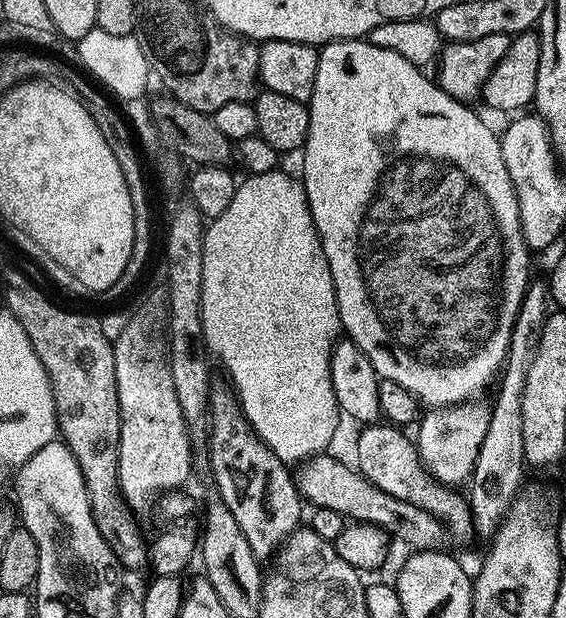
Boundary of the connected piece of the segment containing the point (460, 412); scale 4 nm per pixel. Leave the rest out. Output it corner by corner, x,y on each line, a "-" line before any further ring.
466,402
426,411
425,421
423,416
420,423
416,425
416,428
418,427
417,436
415,435
417,453
421,456
424,467
438,484
461,486
473,474
475,458
479,458
479,446
483,446
483,438
487,434
489,425
489,408
477,403
479,402

